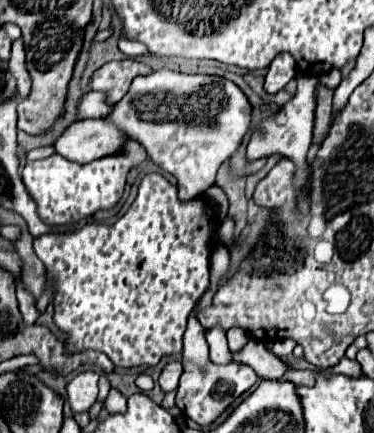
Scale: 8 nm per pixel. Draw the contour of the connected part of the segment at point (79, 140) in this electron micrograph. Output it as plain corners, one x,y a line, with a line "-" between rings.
77,120
63,130
55,142
55,150
67,160
87,164
91,160
115,154
121,150
125,132
113,128
105,120

